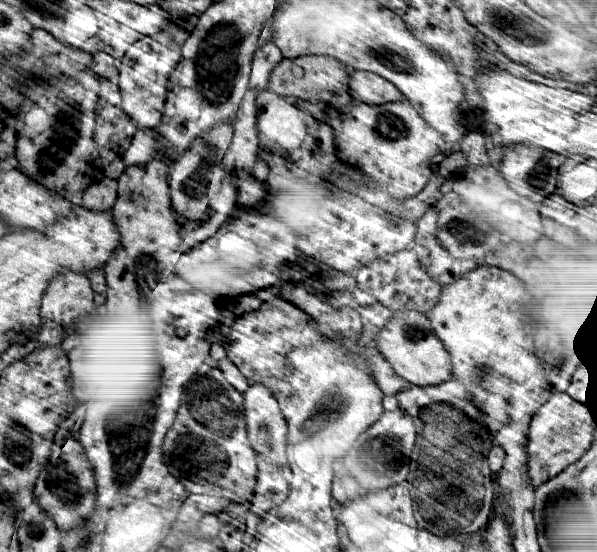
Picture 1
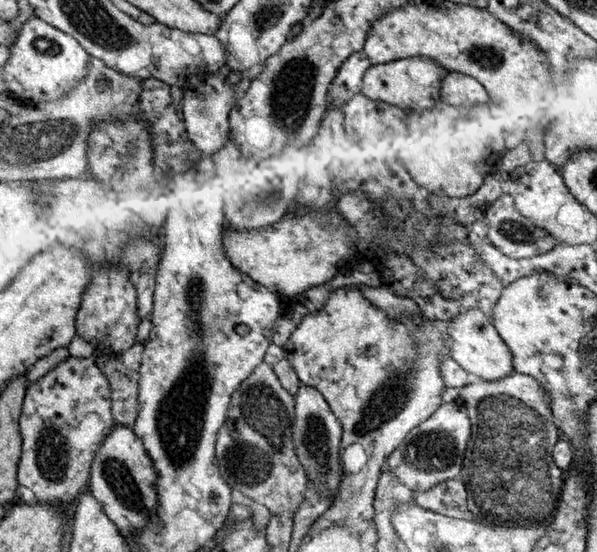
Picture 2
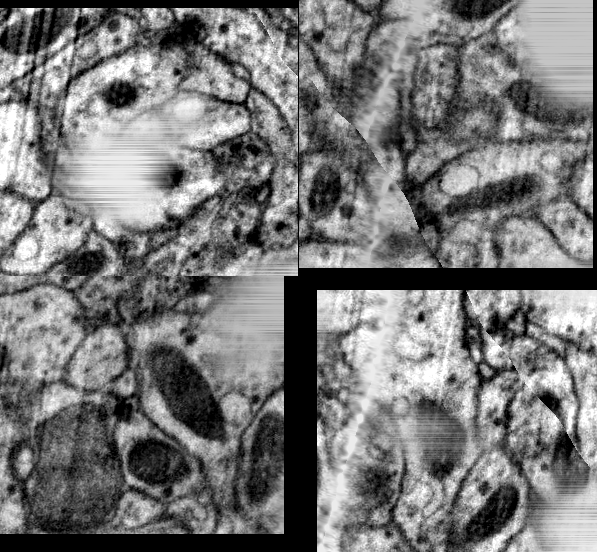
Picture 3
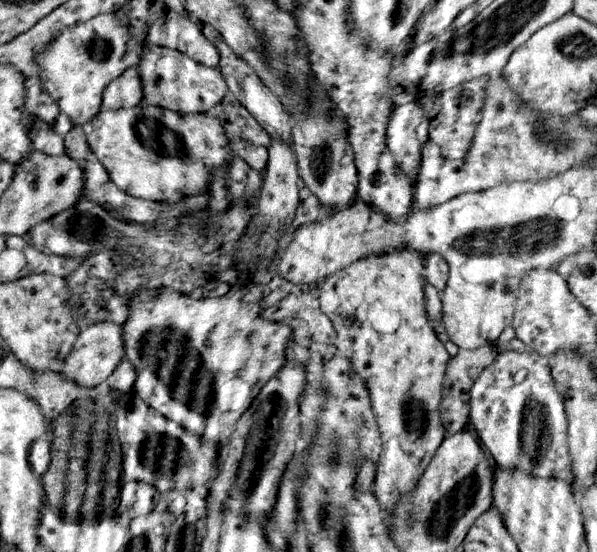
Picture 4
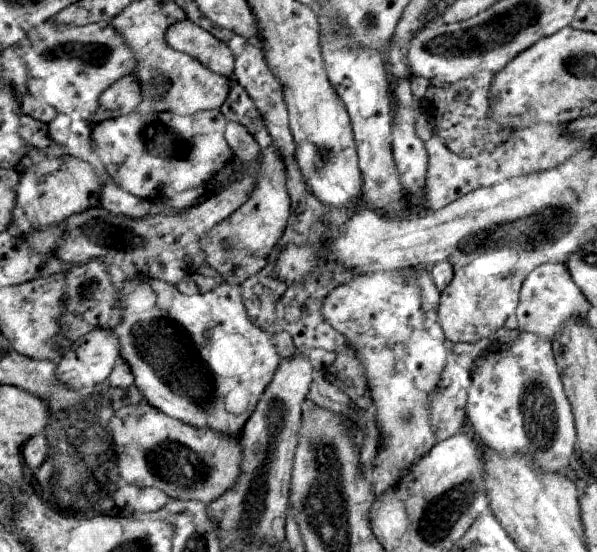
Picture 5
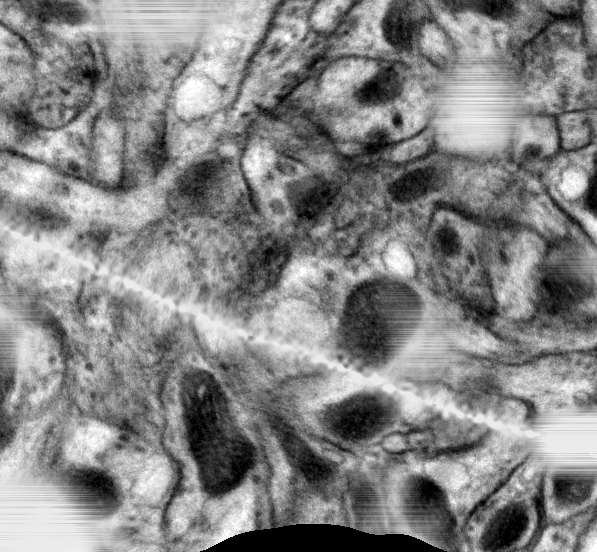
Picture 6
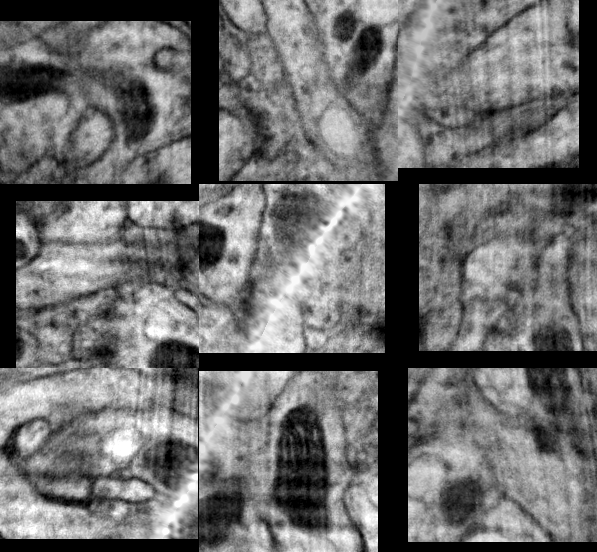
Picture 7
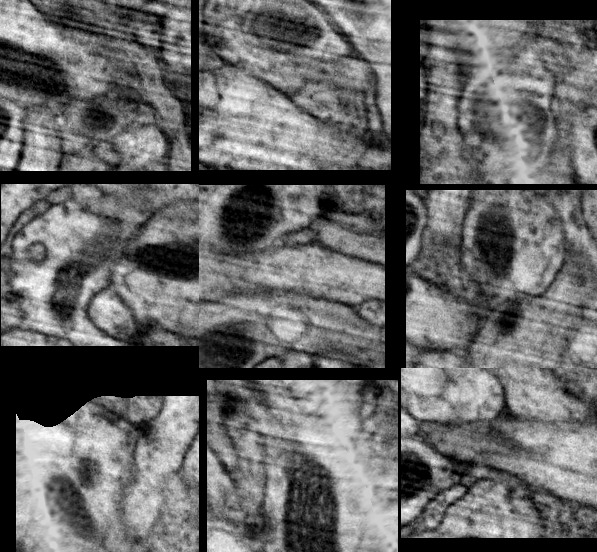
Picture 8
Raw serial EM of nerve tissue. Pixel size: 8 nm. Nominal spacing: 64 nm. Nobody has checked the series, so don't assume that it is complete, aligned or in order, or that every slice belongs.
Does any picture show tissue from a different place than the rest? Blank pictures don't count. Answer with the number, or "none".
none

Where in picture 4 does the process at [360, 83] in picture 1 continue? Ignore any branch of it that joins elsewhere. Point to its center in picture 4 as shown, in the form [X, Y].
[128, 91]

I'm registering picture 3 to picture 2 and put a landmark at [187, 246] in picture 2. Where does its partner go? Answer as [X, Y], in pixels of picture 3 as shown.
[410, 243]

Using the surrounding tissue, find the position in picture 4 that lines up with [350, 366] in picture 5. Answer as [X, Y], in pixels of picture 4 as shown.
[353, 360]

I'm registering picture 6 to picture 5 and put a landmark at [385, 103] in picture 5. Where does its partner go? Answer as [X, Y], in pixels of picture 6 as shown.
[135, 76]

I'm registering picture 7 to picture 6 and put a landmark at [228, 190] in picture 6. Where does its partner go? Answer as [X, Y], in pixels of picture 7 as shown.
[279, 235]

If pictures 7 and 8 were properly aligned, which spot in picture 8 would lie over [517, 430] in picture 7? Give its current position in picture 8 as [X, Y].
[529, 313]

